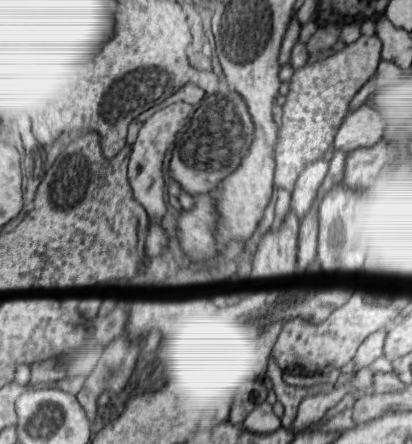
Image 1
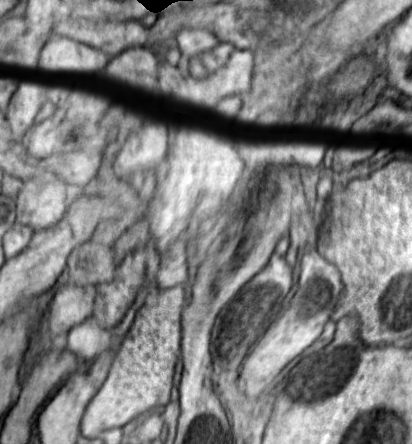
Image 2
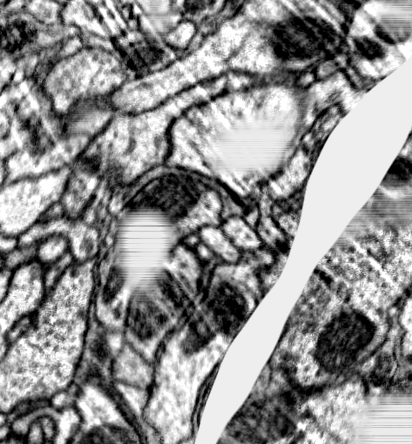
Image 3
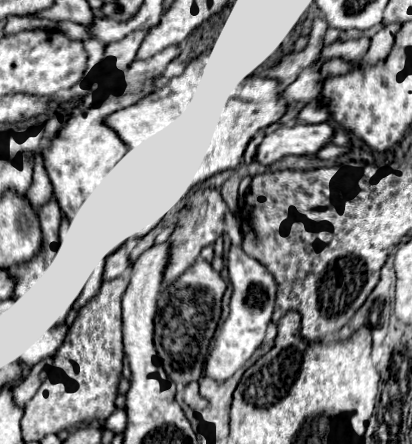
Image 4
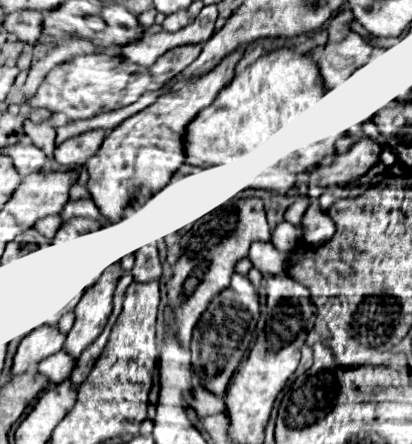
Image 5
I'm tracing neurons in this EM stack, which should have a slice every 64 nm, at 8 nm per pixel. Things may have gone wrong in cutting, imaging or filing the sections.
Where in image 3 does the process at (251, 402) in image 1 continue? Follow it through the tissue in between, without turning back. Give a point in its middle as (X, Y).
(152, 24)

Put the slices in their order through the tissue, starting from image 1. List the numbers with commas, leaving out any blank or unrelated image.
1, 4, 2, 5, 3

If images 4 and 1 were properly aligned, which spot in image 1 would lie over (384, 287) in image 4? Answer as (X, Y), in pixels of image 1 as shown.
(31, 181)

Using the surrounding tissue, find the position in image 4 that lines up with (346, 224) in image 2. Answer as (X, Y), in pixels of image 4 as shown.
(271, 216)

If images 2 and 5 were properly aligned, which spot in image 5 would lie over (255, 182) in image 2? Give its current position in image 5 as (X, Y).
(212, 218)

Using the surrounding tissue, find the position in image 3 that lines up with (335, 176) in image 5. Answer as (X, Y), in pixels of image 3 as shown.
(280, 190)

